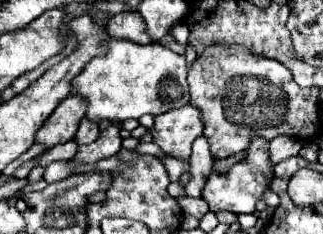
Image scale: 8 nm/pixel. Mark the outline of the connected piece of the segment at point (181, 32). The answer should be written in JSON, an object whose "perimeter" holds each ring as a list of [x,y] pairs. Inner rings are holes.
{"perimeter":[[[184,23],[175,24],[171,29],[171,33],[179,44],[182,44],[182,45],[188,44],[190,31],[186,24]]]}

